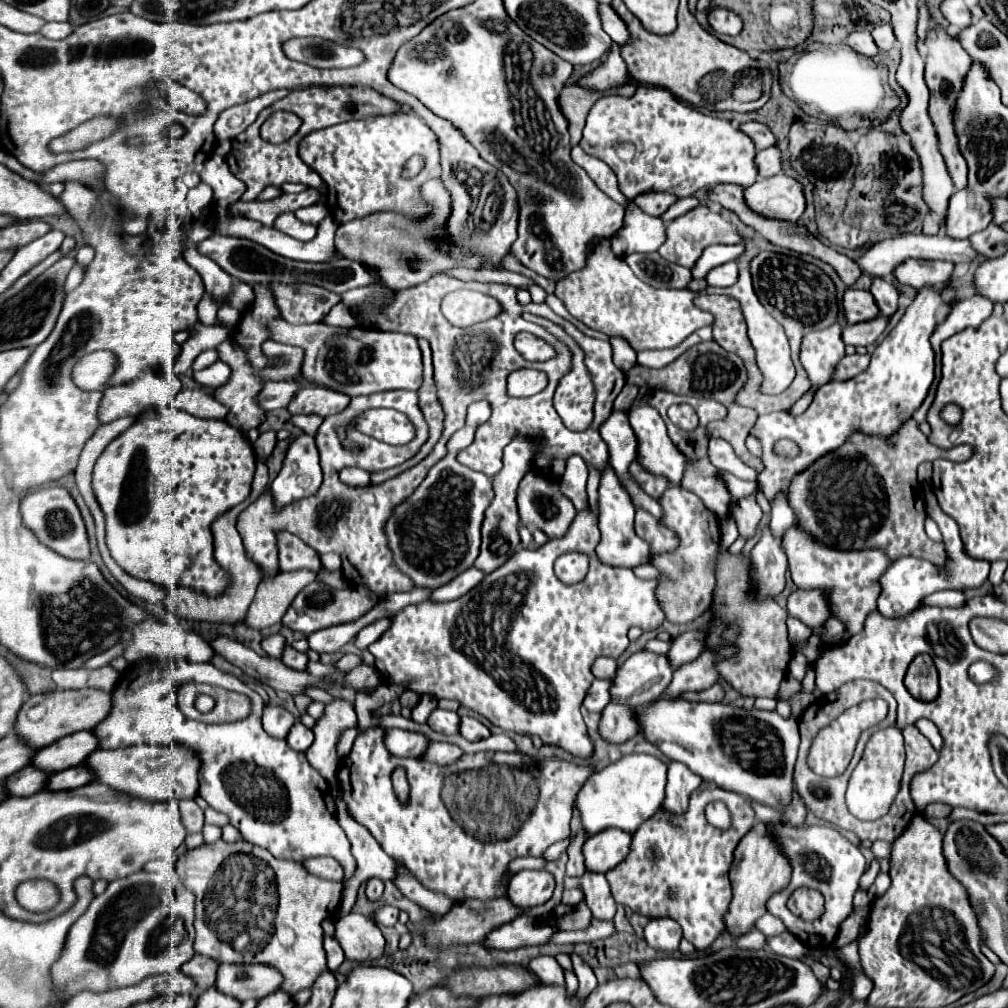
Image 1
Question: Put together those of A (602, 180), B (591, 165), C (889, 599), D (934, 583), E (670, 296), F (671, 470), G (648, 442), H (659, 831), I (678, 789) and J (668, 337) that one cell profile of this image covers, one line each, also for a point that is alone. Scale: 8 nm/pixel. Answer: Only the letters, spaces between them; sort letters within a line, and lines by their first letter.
A B
C D
E J
F G
H
I

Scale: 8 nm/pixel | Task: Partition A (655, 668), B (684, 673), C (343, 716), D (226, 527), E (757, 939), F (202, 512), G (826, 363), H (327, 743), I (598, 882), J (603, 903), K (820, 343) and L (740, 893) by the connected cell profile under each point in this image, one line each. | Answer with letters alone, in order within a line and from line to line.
A
B
C H
D
E
F
G K
I J
L

